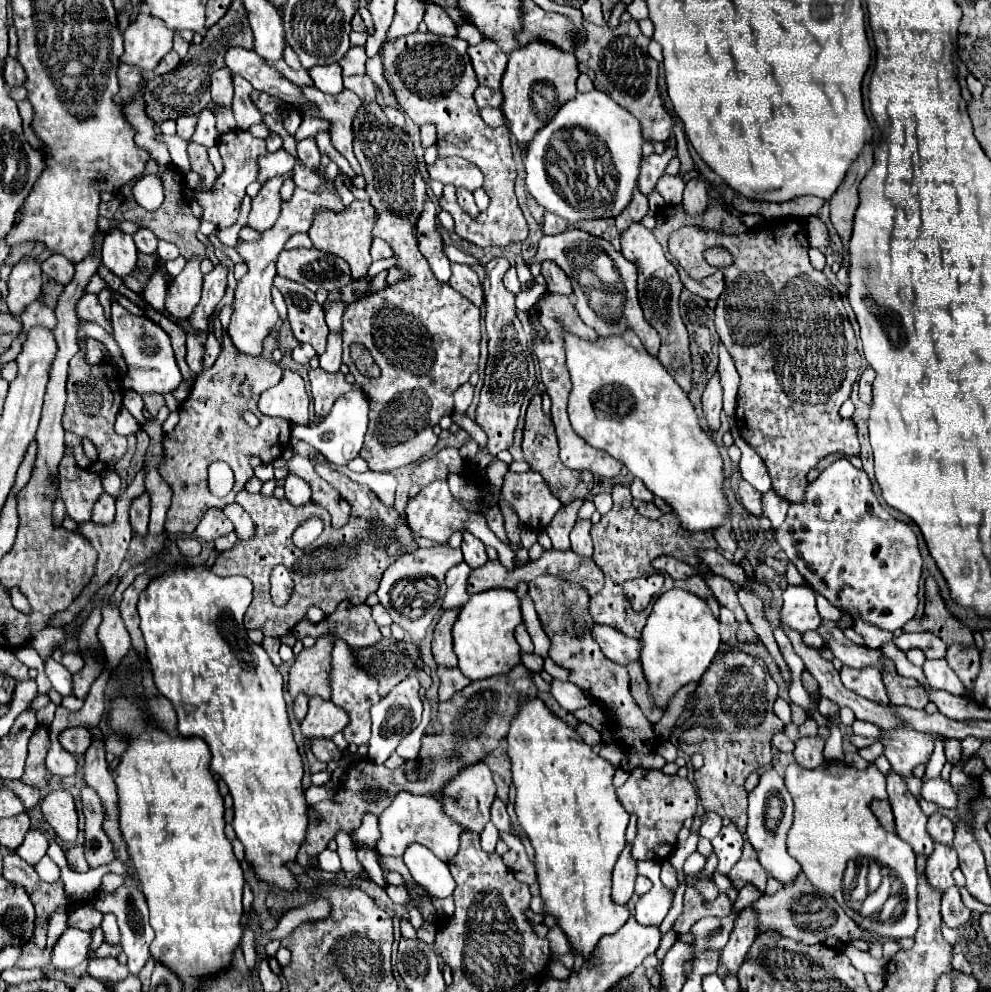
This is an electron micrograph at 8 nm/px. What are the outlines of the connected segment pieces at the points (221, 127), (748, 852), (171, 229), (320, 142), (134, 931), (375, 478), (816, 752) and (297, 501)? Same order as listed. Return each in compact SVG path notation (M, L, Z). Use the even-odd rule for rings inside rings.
M211 106L215 118L217 118L217 130L219 134L225 134L225 132L231 132L235 128L235 120L231 116L231 108L217 108L217 106Z
M745 842L745 846L743 846L743 856L739 858L739 864L735 864L727 876L729 876L729 880L733 880L737 890L749 882L755 884L759 890L765 890L767 872L761 868L761 864L755 856L755 850L751 848L749 842Z
M173 168L171 172L165 172L163 174L163 192L165 192L165 200L163 200L163 210L155 210L155 212L147 212L147 210L143 210L141 206L135 206L131 200L129 200L129 204L127 202L123 202L121 206L119 206L119 210L117 210L117 214L115 214L115 220L129 220L129 222L133 222L133 224L139 224L141 228L149 228L153 234L157 234L159 238L163 238L163 240L167 240L167 242L173 242L177 248L179 248L179 252L181 252L181 256L185 256L187 260L191 260L193 256L199 256L201 260L205 260L207 258L207 248L197 240L197 236L195 236L195 232L199 230L199 220L191 214L191 208L187 208L187 206L179 206L179 202L181 202L181 198L183 198L183 184L179 182L179 178L181 178L181 172L177 170L177 168Z
M317 132L317 136L315 136L315 140L317 140L317 146L319 146L319 150L321 150L321 154L327 154L331 160L335 160L337 164L339 164L339 168L343 170L343 172L347 172L349 176L355 176L355 172L351 170L351 166L349 166L349 162L333 148L333 142L331 142L331 134L329 132Z
M125 878L125 884L115 892L115 894L101 894L99 900L95 902L95 908L99 912L113 912L117 916L117 924L121 930L121 946L123 952L127 954L127 968L129 974L137 976L141 972L141 968L147 964L151 956L149 944L153 942L153 930L149 928L149 912L147 912L147 904L145 904L145 896L139 888L139 880L133 878Z
M325 462L325 464L331 466L332 470L349 476L349 478L355 480L355 482L359 482L359 484L371 488L375 494L379 494L379 500L383 500L385 506L391 506L391 504L393 504L395 488L397 488L397 480L395 480L391 474L375 474L375 472L355 474L355 472L349 470L346 466L335 466L330 462Z
M811 736L811 738L801 738L795 742L795 760L799 766L805 768L817 768L825 758L823 758L823 748L825 742L821 736Z
M287 476L285 480L285 496L291 500L291 504L295 506L301 506L301 504L307 504L311 500L311 486L299 478L299 476Z

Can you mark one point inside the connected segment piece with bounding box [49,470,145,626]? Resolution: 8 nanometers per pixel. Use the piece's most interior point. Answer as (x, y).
(111, 540)

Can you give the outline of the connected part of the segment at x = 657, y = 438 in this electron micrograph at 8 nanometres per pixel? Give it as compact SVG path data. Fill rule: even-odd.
M627 328L623 334L615 334L615 336L599 336L597 340L583 340L581 336L575 336L571 332L563 332L563 340L565 340L565 352L567 352L567 370L569 370L569 376L571 376L571 394L569 394L569 420L571 420L571 426L573 430L587 442L591 444L593 448L599 448L599 450L605 450L609 452L613 458L621 460L627 470L635 476L635 478L641 478L645 482L645 486L659 498L663 498L665 502L669 502L673 506L673 512L679 516L683 528L691 530L691 532L699 532L699 530L713 530L717 526L721 526L725 522L725 514L731 512L731 506L723 494L723 474L721 474L721 468L723 468L723 460L719 456L719 450L717 446L713 444L711 436L707 434L707 430L701 428L697 416L695 416L695 410L687 398L687 394L683 392L683 388L671 378L671 374L663 368L663 364L657 360L657 356L651 356L645 352L643 348L643 342L635 336L635 332L631 328Z

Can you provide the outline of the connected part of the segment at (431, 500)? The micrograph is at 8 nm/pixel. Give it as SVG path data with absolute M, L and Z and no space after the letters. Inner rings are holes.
M435 482L435 484L429 484L427 488L423 488L413 500L407 502L405 512L407 512L407 524L409 524L409 528L411 528L413 534L423 536L423 538L429 538L429 540L433 540L433 542L437 542L437 544L445 544L445 542L451 538L451 534L461 532L461 530L463 530L463 532L469 531L473 536L479 538L483 544L496 548L500 558L499 561L503 566L508 570L515 568L514 558L516 553L509 548L509 545L501 542L501 540L491 532L491 528L487 525L482 513L471 512L471 510L463 508L463 506L451 496L447 482Z

